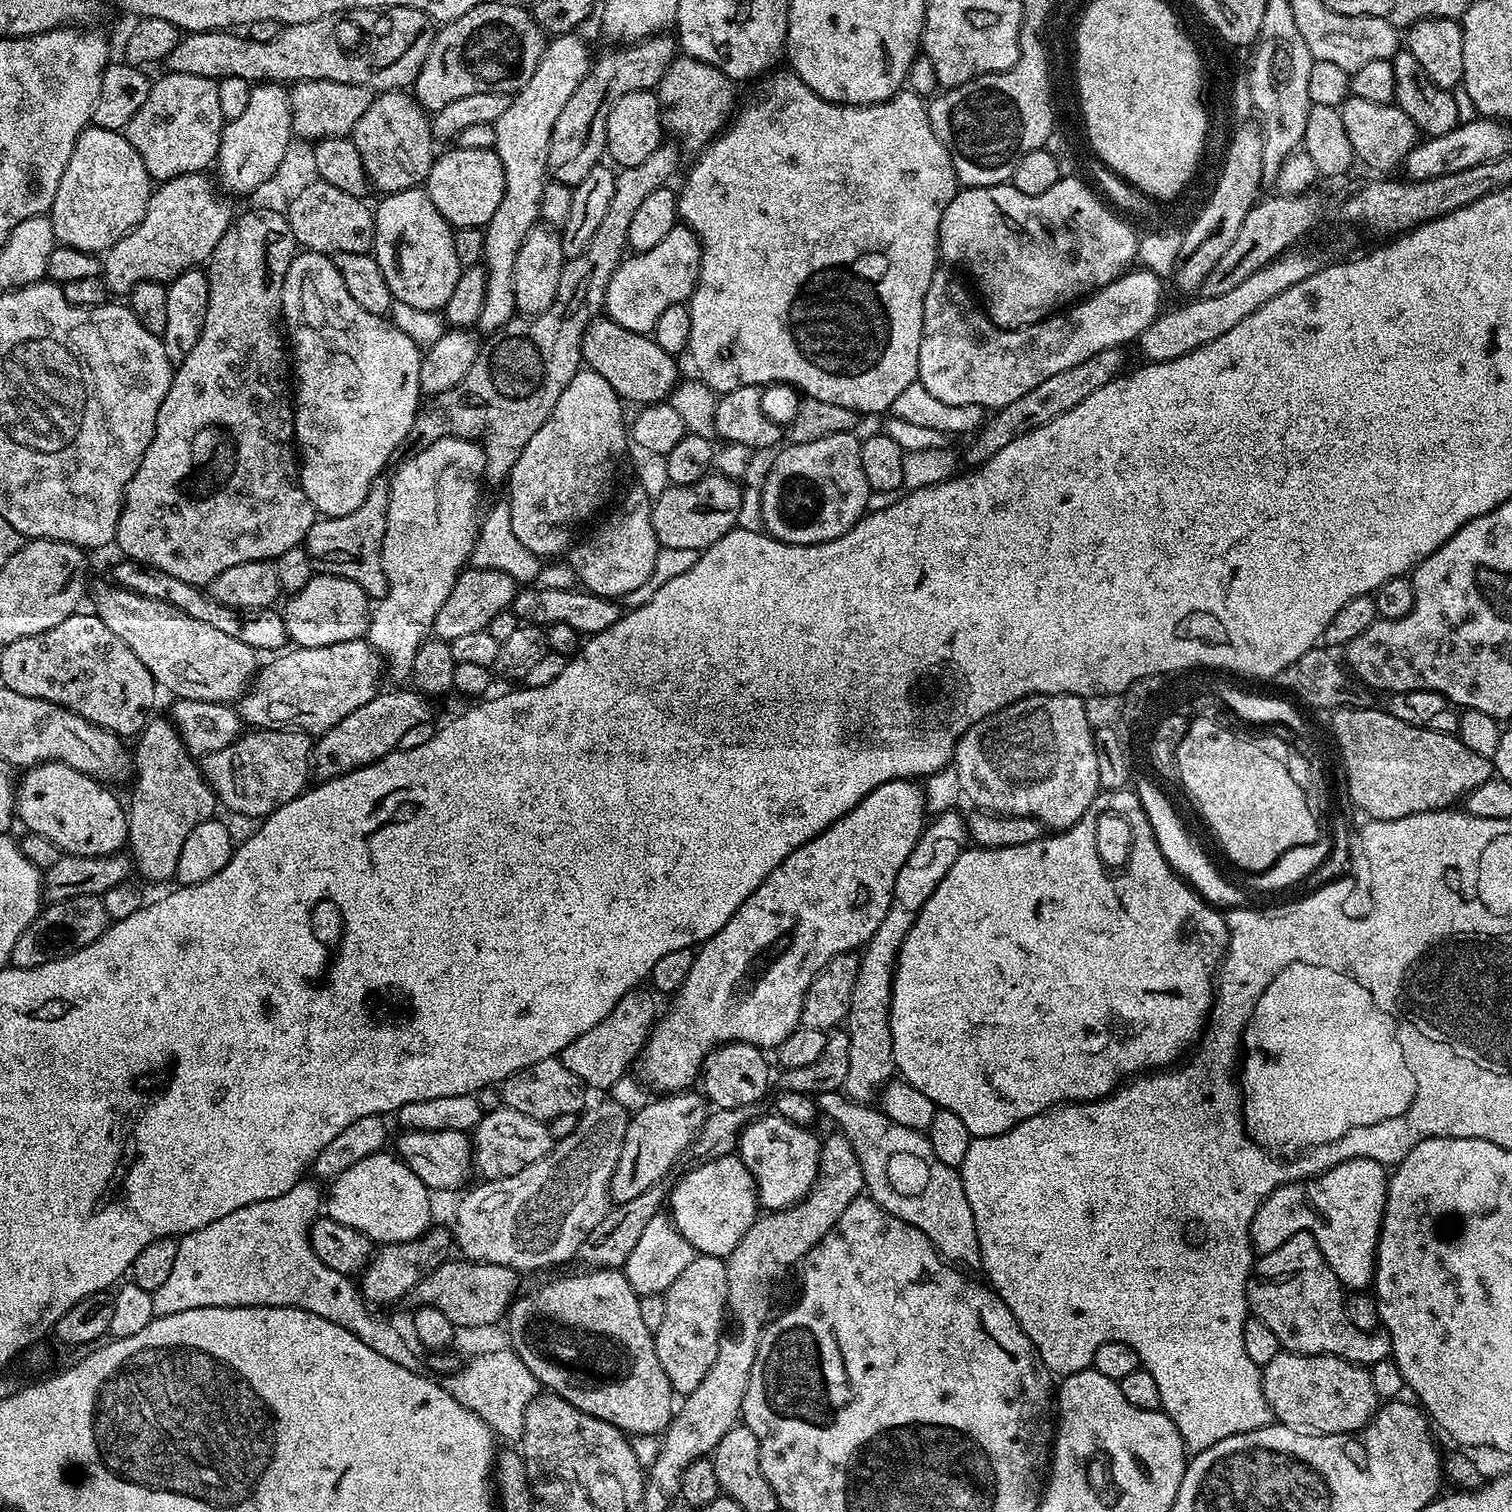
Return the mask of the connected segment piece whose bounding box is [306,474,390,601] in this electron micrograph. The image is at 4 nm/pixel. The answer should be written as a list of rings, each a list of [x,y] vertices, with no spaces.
[[[387,475],[377,476],[371,490],[366,494],[366,502],[350,514],[317,518],[310,526],[306,547],[308,557],[325,573],[338,578],[350,578],[362,586],[362,590],[373,601],[382,600],[388,593],[386,574],[382,570],[382,538],[386,538],[386,514],[388,513]]]

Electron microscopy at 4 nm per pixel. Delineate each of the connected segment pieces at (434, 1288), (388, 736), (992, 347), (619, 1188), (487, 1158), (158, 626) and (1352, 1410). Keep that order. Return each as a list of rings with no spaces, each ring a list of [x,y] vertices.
[[[449,1258],[438,1270],[434,1270],[422,1282],[418,1282],[414,1293],[417,1305],[442,1310],[446,1318],[460,1330],[463,1328],[484,1328],[505,1319],[508,1306],[517,1291],[518,1273],[514,1268],[497,1264],[477,1264],[475,1260]]]
[[[415,690],[408,692],[377,691],[366,706],[358,706],[354,714],[346,714],[338,726],[330,726],[330,730],[319,733],[312,745],[311,771],[317,781],[333,780],[355,768],[365,768],[375,760],[381,760],[386,754],[397,751],[402,742],[402,734],[408,733],[412,727],[429,723],[429,697],[421,696]]]
[[[944,266],[937,267],[934,278],[930,278],[930,286],[926,289],[922,342],[918,346],[918,380],[934,398],[950,406],[974,403],[985,410],[1006,406],[1014,402],[1014,398],[1022,398],[1022,394],[1034,390],[1038,382],[1046,382],[1046,378],[1061,370],[1070,370],[1070,366],[1078,366],[1078,362],[1086,362],[1086,358],[1094,358],[1094,354],[1102,350],[1128,346],[1131,340],[1132,343],[1139,341],[1142,330],[1152,324],[1162,308],[1161,277],[1147,270],[1129,270],[1105,288],[1097,288],[1087,298],[1046,320],[1022,328],[1000,328],[989,318],[987,312],[978,307],[969,285],[964,285],[954,273],[947,270],[952,271]]]
[[[685,1090],[661,1095],[645,1108],[631,1113],[626,1138],[622,1142],[622,1154],[618,1154],[618,1162],[610,1178],[609,1201],[613,1205],[625,1204],[630,1202],[630,1198],[638,1198],[638,1194],[657,1187],[660,1179],[675,1166],[676,1159],[691,1149],[692,1140],[709,1111],[710,1105],[699,1091]]]
[[[503,1106],[481,1115],[470,1133],[470,1141],[471,1163],[477,1173],[481,1172],[484,1180],[506,1178],[510,1174],[518,1174],[518,1170],[526,1170],[530,1162],[538,1162],[538,1158],[550,1152],[554,1143],[545,1121],[518,1114],[518,1110]]]
[[[111,583],[104,584],[96,592],[96,608],[94,614],[113,634],[118,634],[138,659],[142,666],[150,670],[156,679],[157,685],[168,692],[173,692],[173,697],[185,700],[194,698],[202,702],[218,702],[219,704],[232,704],[239,701],[240,697],[248,691],[250,685],[258,675],[258,654],[246,642],[238,642],[238,638],[230,638],[222,630],[210,626],[206,622],[198,622],[198,618],[190,618],[190,614],[182,614],[174,606],[162,602],[158,598],[146,598],[137,592],[131,592]]]
[[[1281,1350],[1269,1364],[1263,1365],[1260,1381],[1269,1413],[1285,1428],[1321,1436],[1342,1436],[1359,1432],[1376,1415],[1378,1397],[1374,1382],[1370,1382],[1368,1368],[1363,1364],[1351,1364],[1337,1356],[1299,1356],[1296,1352]]]

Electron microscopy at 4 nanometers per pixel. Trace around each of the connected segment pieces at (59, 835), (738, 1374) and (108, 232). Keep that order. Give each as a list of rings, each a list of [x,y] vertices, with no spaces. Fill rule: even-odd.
[[[37,764],[19,777],[16,790],[15,815],[25,824],[25,829],[50,838],[60,847],[61,853],[69,856],[110,856],[128,844],[128,818],[125,805],[115,796],[111,787],[105,786],[91,776],[82,774],[65,764]]]
[[[832,1130],[827,1137],[823,1137],[820,1146],[820,1165],[816,1181],[812,1189],[804,1195],[803,1200],[791,1204],[780,1212],[765,1211],[757,1215],[755,1222],[742,1234],[742,1242],[734,1246],[732,1253],[726,1257],[726,1290],[728,1291],[729,1313],[736,1312],[736,1333],[721,1335],[718,1354],[714,1358],[714,1366],[710,1366],[710,1374],[698,1382],[698,1386],[683,1397],[684,1405],[675,1409],[672,1422],[664,1430],[662,1439],[656,1449],[656,1457],[650,1465],[650,1480],[657,1484],[664,1492],[679,1493],[680,1479],[690,1466],[690,1462],[703,1460],[716,1449],[718,1442],[722,1442],[722,1434],[730,1430],[741,1419],[744,1410],[744,1399],[746,1398],[746,1386],[750,1382],[750,1370],[754,1366],[754,1358],[758,1354],[758,1342],[760,1335],[769,1323],[768,1311],[772,1308],[772,1280],[776,1280],[787,1268],[795,1269],[803,1261],[804,1256],[813,1248],[842,1218],[846,1206],[854,1202],[865,1191],[864,1175],[862,1166],[858,1166],[858,1158],[854,1154],[854,1146],[846,1142],[846,1138],[838,1130]]]
[[[95,126],[85,128],[70,154],[66,174],[62,174],[62,182],[58,182],[58,194],[54,194],[50,219],[57,245],[65,244],[74,250],[86,250],[97,254],[107,252],[114,246],[114,242],[118,242],[134,226],[138,226],[138,222],[146,214],[153,187],[154,181],[149,176],[146,166],[142,166],[138,150],[130,146],[123,131],[102,130]]]

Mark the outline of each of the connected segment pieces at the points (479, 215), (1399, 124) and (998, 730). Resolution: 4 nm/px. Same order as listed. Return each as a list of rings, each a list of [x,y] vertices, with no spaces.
[[[452,146],[449,152],[441,151],[432,162],[432,169],[426,181],[429,198],[438,206],[442,218],[446,218],[453,229],[484,228],[494,218],[498,202],[506,186],[502,162],[495,148],[466,150]]]
[[[1349,95],[1348,99],[1340,105],[1340,117],[1342,126],[1346,126],[1346,134],[1350,137],[1352,155],[1357,161],[1360,160],[1368,168],[1373,168],[1376,174],[1392,174],[1395,168],[1399,169],[1404,160],[1410,154],[1410,150],[1415,148],[1418,143],[1418,133],[1414,122],[1406,118],[1406,114],[1401,108],[1396,107],[1395,103],[1379,104],[1378,102],[1366,102],[1366,98],[1358,98]]]
[[[1042,694],[1028,696],[1025,700],[1016,700],[1010,706],[998,710],[994,714],[987,716],[982,722],[970,726],[966,734],[956,743],[956,755],[954,757],[954,767],[958,770],[958,782],[965,801],[972,803],[971,807],[976,810],[986,812],[998,812],[1002,816],[1029,816],[1048,830],[1063,830],[1072,828],[1080,821],[1082,814],[1090,810],[1090,802],[1100,795],[1102,789],[1098,782],[1098,754],[1094,754],[1094,724],[1088,721],[1088,708],[1083,699],[1079,696],[1067,696],[1066,694]]]

